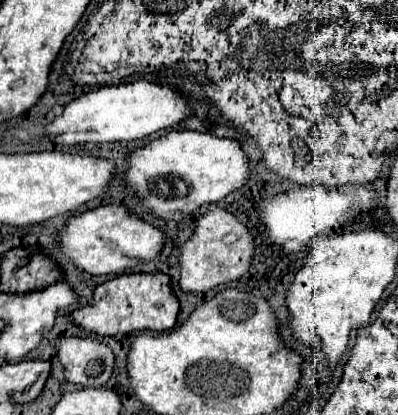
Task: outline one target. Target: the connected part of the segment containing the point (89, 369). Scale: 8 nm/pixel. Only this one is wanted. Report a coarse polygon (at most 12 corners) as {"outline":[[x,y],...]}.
{"outline":[[62,338],[56,358],[68,382],[100,388],[114,366],[94,338]]}

